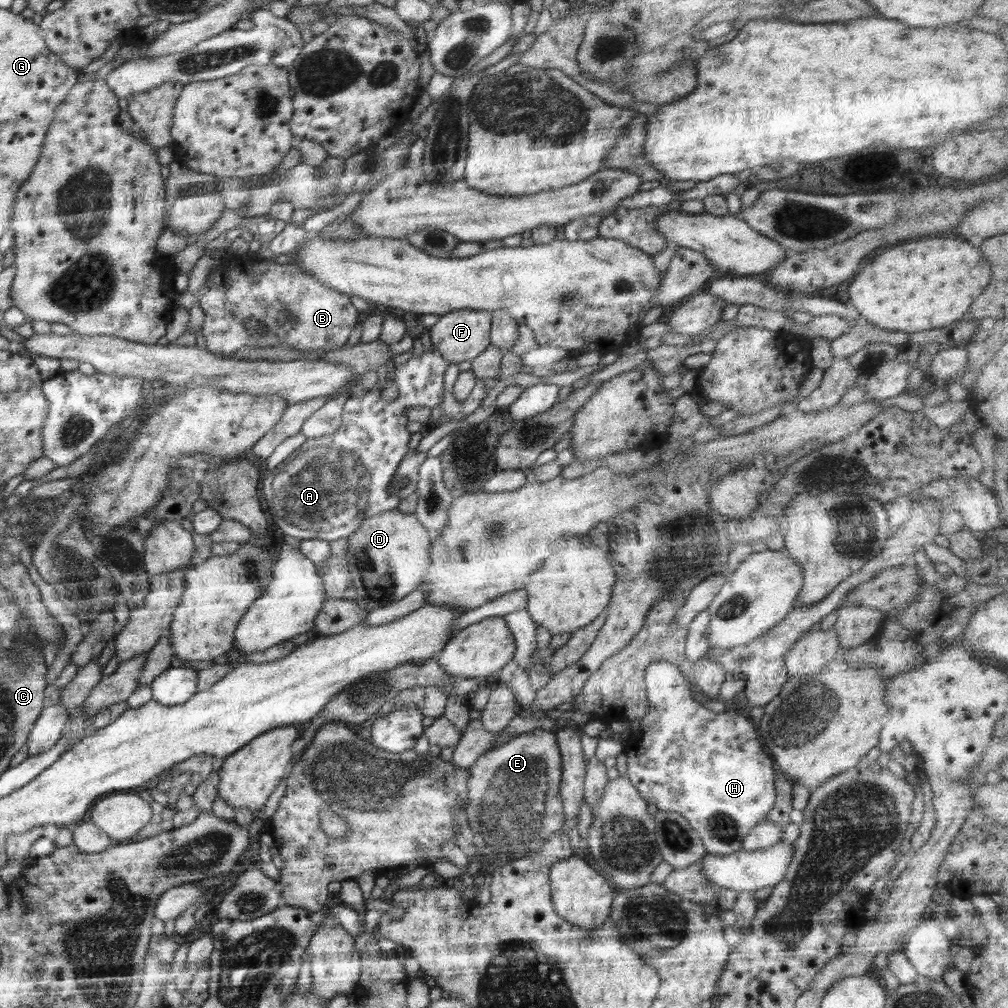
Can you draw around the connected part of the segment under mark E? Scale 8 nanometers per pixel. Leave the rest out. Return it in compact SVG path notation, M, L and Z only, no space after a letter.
M538 727L530 733L504 739L480 756L468 770L471 773L467 782L467 804L464 810L474 834L476 856L482 857L484 867L498 869L510 864L512 860L534 853L544 846L544 842L552 834L564 827L565 818L559 789L562 774L561 752L553 731Z

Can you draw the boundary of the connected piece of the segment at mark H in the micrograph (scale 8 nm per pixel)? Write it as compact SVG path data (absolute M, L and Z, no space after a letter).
M654 661L646 667L645 672L645 689L647 690L647 699L650 706L648 712L640 719L640 726L638 726L638 734L632 736L634 742L635 752L630 752L630 774L627 775L632 786L638 790L642 798L648 804L654 804L658 811L672 813L676 812L686 821L690 822L690 827L696 831L700 836L705 847L705 853L710 855L727 855L738 852L742 849L744 838L758 825L758 822L764 820L772 811L774 803L776 803L776 789L775 789L775 773L777 771L776 764L770 760L769 754L764 754L764 746L761 744L760 738L757 734L756 722L750 717L738 715L735 711L731 714L714 713L710 709L706 709L700 702L692 698L691 692L694 689L683 672L668 661Z

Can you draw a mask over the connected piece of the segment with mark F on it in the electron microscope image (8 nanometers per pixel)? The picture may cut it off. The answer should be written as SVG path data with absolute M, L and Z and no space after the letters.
M460 309L440 315L430 331L430 339L435 350L449 363L460 364L472 361L480 352L490 346L490 330L492 314L478 309Z

